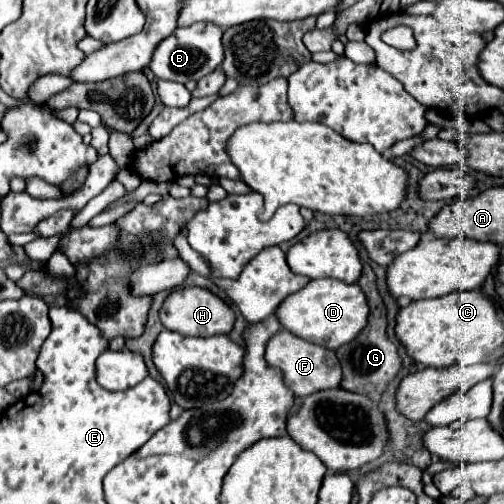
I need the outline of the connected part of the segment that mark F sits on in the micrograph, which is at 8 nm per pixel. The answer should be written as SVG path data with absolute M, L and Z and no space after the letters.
M278 330L272 340L268 340L266 344L266 362L272 368L282 370L284 374L284 384L296 394L296 396L308 396L312 392L318 390L326 390L326 388L336 388L340 386L340 362L336 360L336 354L328 348L316 346L312 342L306 342L298 336L294 336L288 330Z

